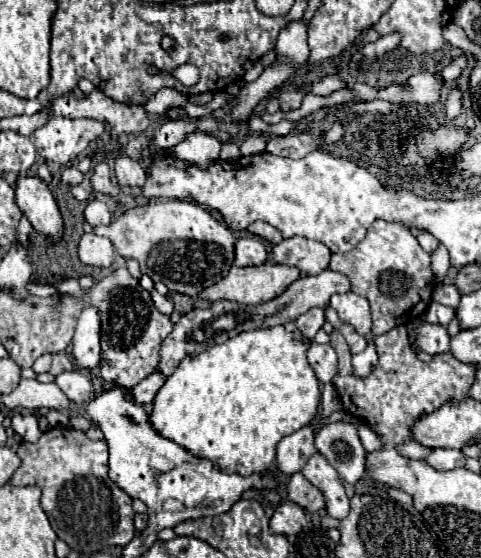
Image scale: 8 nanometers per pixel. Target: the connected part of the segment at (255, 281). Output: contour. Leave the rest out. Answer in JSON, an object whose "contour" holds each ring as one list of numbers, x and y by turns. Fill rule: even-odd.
{"contour":[[266,262,260,266,232,266,228,276,220,282,216,282,210,288,204,288,198,298,208,300,208,302,216,302,216,300,232,300,232,302,240,302,240,304,262,304,268,302,272,298,276,298,280,292,284,292,284,288,288,288,288,284,292,284,292,280,296,280,300,276,298,268,290,268,284,264,276,264,276,262]]}

